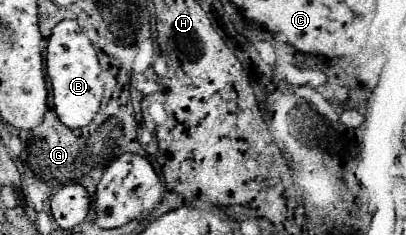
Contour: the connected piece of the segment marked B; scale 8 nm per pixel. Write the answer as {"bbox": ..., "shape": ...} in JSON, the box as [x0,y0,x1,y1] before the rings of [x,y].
{"bbox":[46,19,104,129],"shape":[[[64,19],[58,23],[58,27],[52,29],[52,35],[46,47],[46,73],[52,85],[54,111],[58,115],[58,121],[70,129],[86,127],[94,119],[94,115],[100,111],[104,87],[102,87],[96,49],[88,41],[80,25],[76,25],[76,21]]]}

